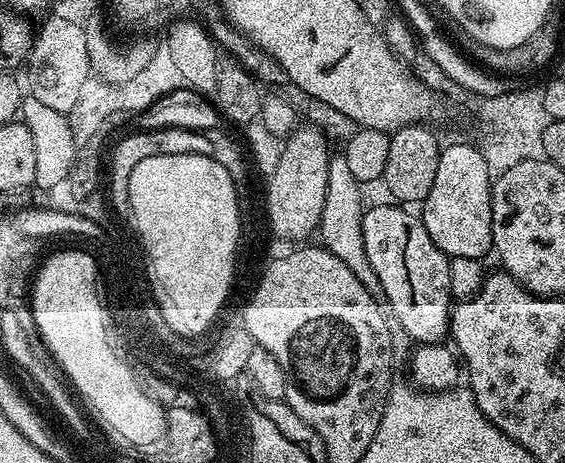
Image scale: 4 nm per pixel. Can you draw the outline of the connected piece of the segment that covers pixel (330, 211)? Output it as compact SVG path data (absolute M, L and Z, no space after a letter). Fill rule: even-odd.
M336 154L331 157L328 170L328 189L325 191L324 210L321 212L321 222L318 227L318 238L321 245L334 257L340 258L342 262L356 275L360 284L372 294L377 304L386 304L386 295L380 278L372 269L368 260L367 251L364 250L362 214L364 204L360 202L361 185L354 179L352 170L348 167L345 155Z

